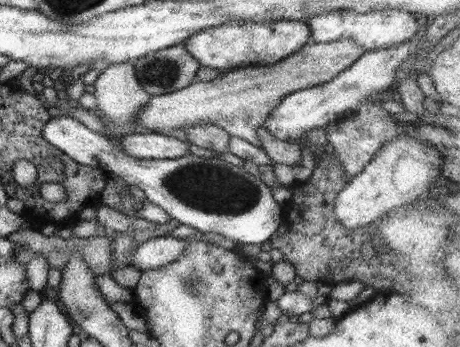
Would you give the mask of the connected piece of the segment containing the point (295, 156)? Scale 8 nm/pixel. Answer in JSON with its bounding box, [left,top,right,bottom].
[257,126,302,165]

